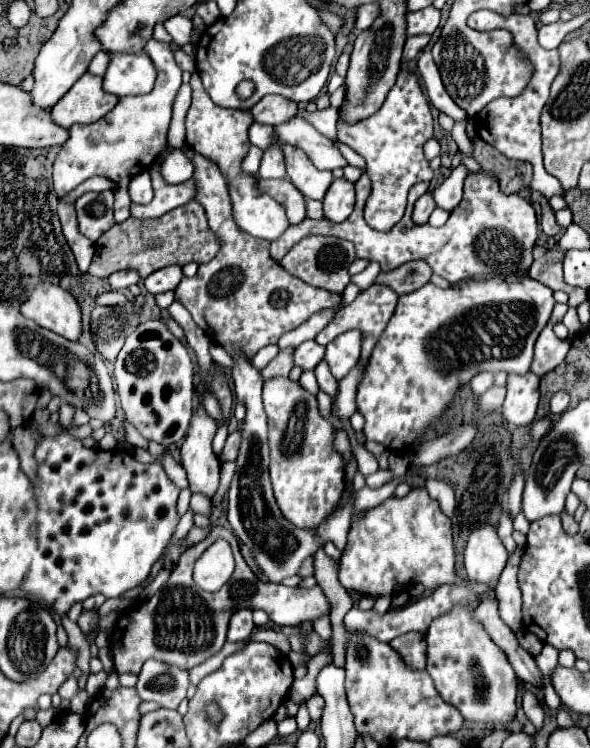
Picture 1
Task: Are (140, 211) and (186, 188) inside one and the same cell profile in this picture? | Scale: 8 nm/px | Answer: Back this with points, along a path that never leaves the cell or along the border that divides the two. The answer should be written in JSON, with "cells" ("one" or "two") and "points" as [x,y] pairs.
{"cells":"one","points":[[185,197]]}

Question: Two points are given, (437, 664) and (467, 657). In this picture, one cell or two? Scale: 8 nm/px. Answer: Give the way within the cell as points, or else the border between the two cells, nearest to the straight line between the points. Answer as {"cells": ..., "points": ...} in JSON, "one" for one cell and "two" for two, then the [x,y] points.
{"cells":"one","points":[[438,654]]}

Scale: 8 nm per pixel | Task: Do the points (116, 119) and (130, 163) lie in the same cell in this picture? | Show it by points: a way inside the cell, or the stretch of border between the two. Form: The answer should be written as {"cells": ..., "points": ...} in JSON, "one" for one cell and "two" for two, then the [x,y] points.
{"cells":"one","points":[[132,152]]}

